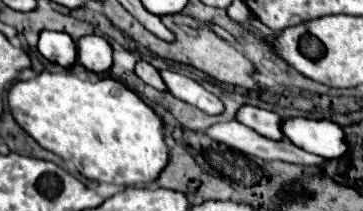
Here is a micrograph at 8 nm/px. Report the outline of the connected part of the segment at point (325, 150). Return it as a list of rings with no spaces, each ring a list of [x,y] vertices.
[[[287,119],[283,121],[283,133],[303,151],[321,155],[325,159],[339,159],[347,153],[343,129],[327,119]]]

